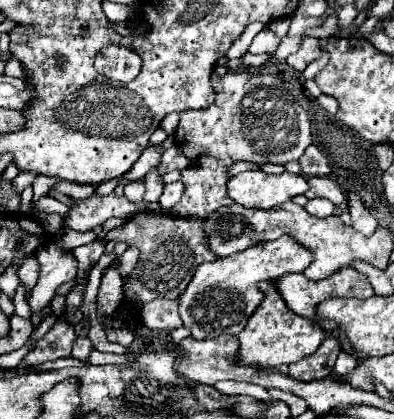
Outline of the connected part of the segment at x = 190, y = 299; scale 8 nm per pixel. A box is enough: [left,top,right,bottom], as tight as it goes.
[177,236,313,340]

